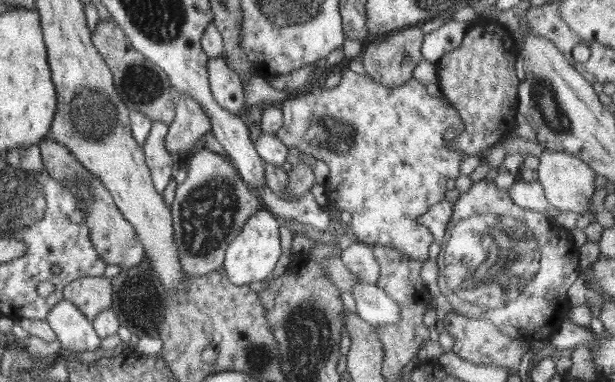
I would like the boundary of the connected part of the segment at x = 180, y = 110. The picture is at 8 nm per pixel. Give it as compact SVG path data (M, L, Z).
M182 93L177 102L176 119L169 123L165 144L168 151L185 158L200 147L200 137L211 131L211 123L205 110L191 97Z

